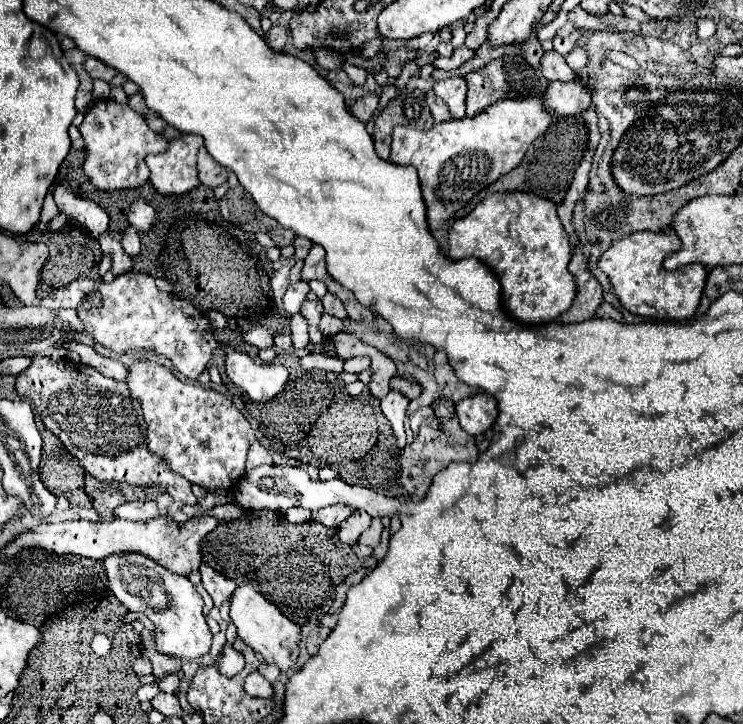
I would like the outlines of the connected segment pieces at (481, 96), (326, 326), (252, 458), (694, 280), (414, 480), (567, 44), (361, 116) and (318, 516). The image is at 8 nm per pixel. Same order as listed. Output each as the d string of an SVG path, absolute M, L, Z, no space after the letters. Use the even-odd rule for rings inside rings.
M504 56L498 60L492 60L482 70L472 72L472 76L466 76L468 84L468 98L466 98L466 114L472 118L486 110L488 106L506 100L506 98L526 98L526 96L542 96L548 88L548 80L540 74L540 70L532 68L524 58L520 56Z
M324 312L318 327L324 336L333 336L342 330L343 323L341 319Z
M254 442L248 450L248 460L246 460L246 470L252 470L260 464L272 464L272 456L270 452L260 444L260 442Z
M634 232L632 236L616 240L600 256L598 268L608 276L614 294L630 314L668 322L684 322L694 316L708 274L699 263L689 264L673 271L662 268L664 258L676 250L680 250L680 240L674 234Z
M438 418L426 420L420 426L418 438L402 450L402 458L400 458L400 466L402 466L400 484L404 486L404 490L410 496L424 498L424 494L430 488L430 480L440 470L444 470L450 462L476 462L476 458L478 458L478 448L476 448L474 436L464 432L460 428L460 424L458 424L458 420L448 420L448 422L440 422Z
M576 28L569 35L568 39L562 39L558 36L555 36L552 41L554 50L565 57L575 47L576 40L580 38L581 34L581 30Z
M366 94L366 96L362 96L362 98L358 98L352 106L350 106L350 112L352 112L352 116L356 116L360 122L368 122L370 118L372 118L372 114L378 110L378 96L376 94Z
M338 504L338 506L330 506L330 508L320 508L316 512L312 512L312 518L320 524L324 524L326 528L338 528L348 516L352 514L352 508Z

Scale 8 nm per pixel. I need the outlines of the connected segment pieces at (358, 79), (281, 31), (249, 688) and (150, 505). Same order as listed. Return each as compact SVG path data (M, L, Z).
M344 64L344 68L342 68L350 78L352 78L352 82L354 84L358 84L358 86L362 86L364 82L366 82L366 70L362 70L362 68L356 68L356 66L352 66L352 64Z
M276 24L268 30L266 34L266 44L272 48L272 50L282 50L284 44L288 40L288 30L282 26L282 24Z
M252 672L248 678L246 678L246 684L244 684L244 690L254 696L254 698L270 698L274 694L274 688L270 682L266 682L258 672Z
M134 500L134 502L124 502L114 510L116 518L124 518L124 520L136 520L136 522L146 522L148 518L156 518L160 516L156 502L152 500Z

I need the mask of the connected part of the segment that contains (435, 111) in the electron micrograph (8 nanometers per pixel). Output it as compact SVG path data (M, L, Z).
M428 92L428 94L426 94L426 104L428 104L430 114L432 114L432 118L436 120L436 124L450 120L450 114L448 114L448 108L444 106L444 100L438 98L434 92Z

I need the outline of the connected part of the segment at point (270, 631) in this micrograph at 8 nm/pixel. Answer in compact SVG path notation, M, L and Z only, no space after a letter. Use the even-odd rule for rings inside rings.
M240 586L236 588L232 600L230 600L230 618L238 628L238 636L252 646L254 652L262 656L264 662L278 666L282 672L288 672L294 668L298 656L300 656L300 626L290 622L272 602L268 602L262 594L258 594L252 586Z

